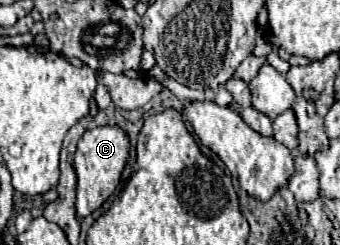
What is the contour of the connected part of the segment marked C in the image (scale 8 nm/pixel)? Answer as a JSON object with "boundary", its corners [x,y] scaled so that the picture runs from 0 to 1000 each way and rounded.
{"boundary":[[[282,514],[247,539],[247,555],[229,571],[229,612],[218,637],[218,694],[229,718],[229,800],[224,800],[224,873],[229,890],[247,890],[271,873],[282,849],[306,833],[306,816],[341,776],[359,694],[371,678],[382,620],[382,563],[365,522],[353,514]]]}

